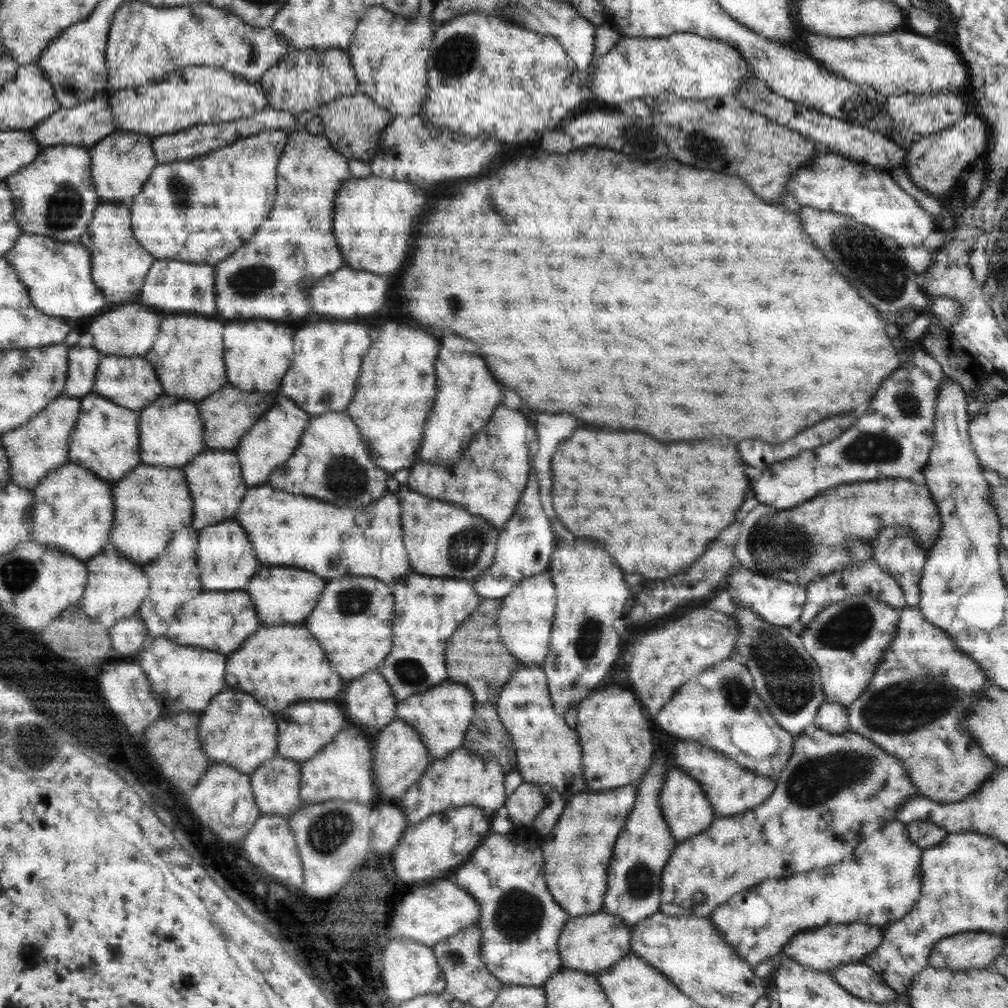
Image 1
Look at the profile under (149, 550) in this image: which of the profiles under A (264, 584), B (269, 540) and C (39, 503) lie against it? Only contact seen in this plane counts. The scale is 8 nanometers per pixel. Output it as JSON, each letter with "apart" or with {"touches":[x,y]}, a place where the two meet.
{"A":"apart","B":"apart","C":{"touches":[112,514]}}

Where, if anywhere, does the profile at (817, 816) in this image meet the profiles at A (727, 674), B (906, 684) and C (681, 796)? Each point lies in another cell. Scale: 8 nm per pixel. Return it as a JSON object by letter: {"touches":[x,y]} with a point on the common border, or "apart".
{"A":{"touches":[787,760]},"B":{"touches":[887,754]},"C":{"touches":[698,832]}}

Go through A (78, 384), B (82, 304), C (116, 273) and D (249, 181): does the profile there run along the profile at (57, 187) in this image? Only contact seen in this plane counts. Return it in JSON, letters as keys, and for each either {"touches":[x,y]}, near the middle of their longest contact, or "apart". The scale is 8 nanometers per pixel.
{"A":"apart","B":{"touches":[48,235]},"C":{"touches":[89,222]},"D":"apart"}

